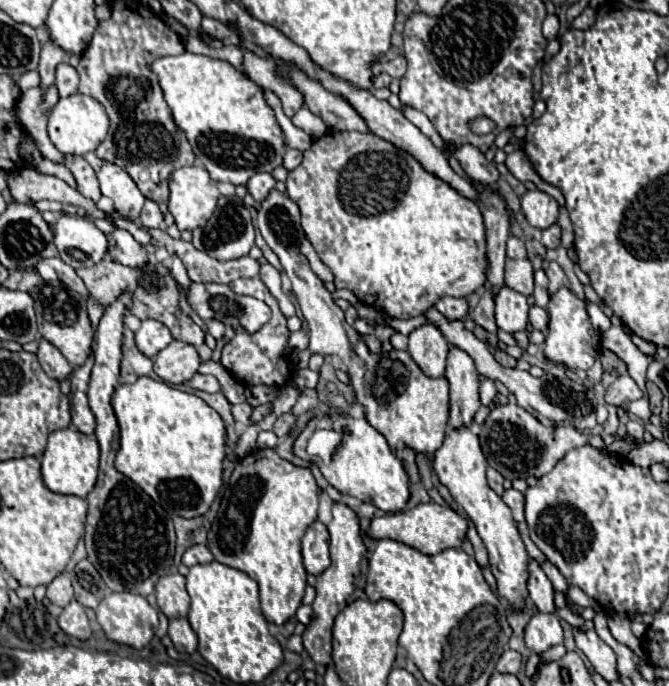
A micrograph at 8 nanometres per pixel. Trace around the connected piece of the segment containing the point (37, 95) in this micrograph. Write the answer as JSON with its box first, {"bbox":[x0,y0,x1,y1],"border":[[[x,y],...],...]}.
{"bbox":[17,86,65,164],"border":[[[55,86],[49,88],[49,92],[41,92],[41,88],[29,88],[29,92],[25,92],[17,102],[17,120],[23,126],[23,130],[35,138],[41,154],[47,156],[47,160],[61,164],[65,162],[65,156],[51,144],[45,132],[45,120],[53,104],[57,104],[57,100],[59,96]]]}

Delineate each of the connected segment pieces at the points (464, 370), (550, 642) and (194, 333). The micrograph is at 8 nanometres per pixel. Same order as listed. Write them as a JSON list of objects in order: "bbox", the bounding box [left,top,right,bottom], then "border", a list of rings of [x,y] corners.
[{"bbox":[447,348,479,428],"border":[[[451,348],[447,356],[447,380],[449,380],[449,426],[461,428],[473,422],[479,410],[479,374],[469,354],[459,348]]]},{"bbox":[525,612,563,654],"border":[[[537,612],[525,628],[525,644],[537,654],[543,654],[553,646],[563,644],[563,628],[557,616]]]},{"bbox":[77,260,205,348],"border":[[[103,260],[101,264],[91,266],[91,268],[79,268],[77,274],[85,282],[89,294],[95,296],[97,300],[101,300],[103,306],[111,306],[121,294],[129,292],[133,296],[133,316],[137,316],[139,320],[153,318],[153,320],[165,324],[171,330],[171,336],[175,340],[187,342],[195,348],[205,344],[205,332],[181,310],[179,286],[177,286],[171,270],[165,264],[161,264],[161,262],[149,264],[149,274],[147,274],[147,268],[129,268],[129,266],[123,266],[113,260]]]}]

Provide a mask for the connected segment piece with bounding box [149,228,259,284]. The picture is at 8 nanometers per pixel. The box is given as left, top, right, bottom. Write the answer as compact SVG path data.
M149 230L153 240L159 244L165 244L169 254L177 254L179 260L183 262L191 282L217 282L217 284L231 284L237 278L253 278L259 276L259 262L253 260L251 256L241 256L237 260L227 260L219 262L207 256L205 252L193 248L191 242L185 240L173 240L165 230Z

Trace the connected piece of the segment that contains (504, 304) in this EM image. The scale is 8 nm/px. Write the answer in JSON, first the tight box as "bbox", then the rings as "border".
{"bbox":[495,286,527,334],"border":[[[503,286],[501,292],[495,296],[495,320],[497,326],[509,334],[521,332],[527,326],[527,298],[511,288]]]}

